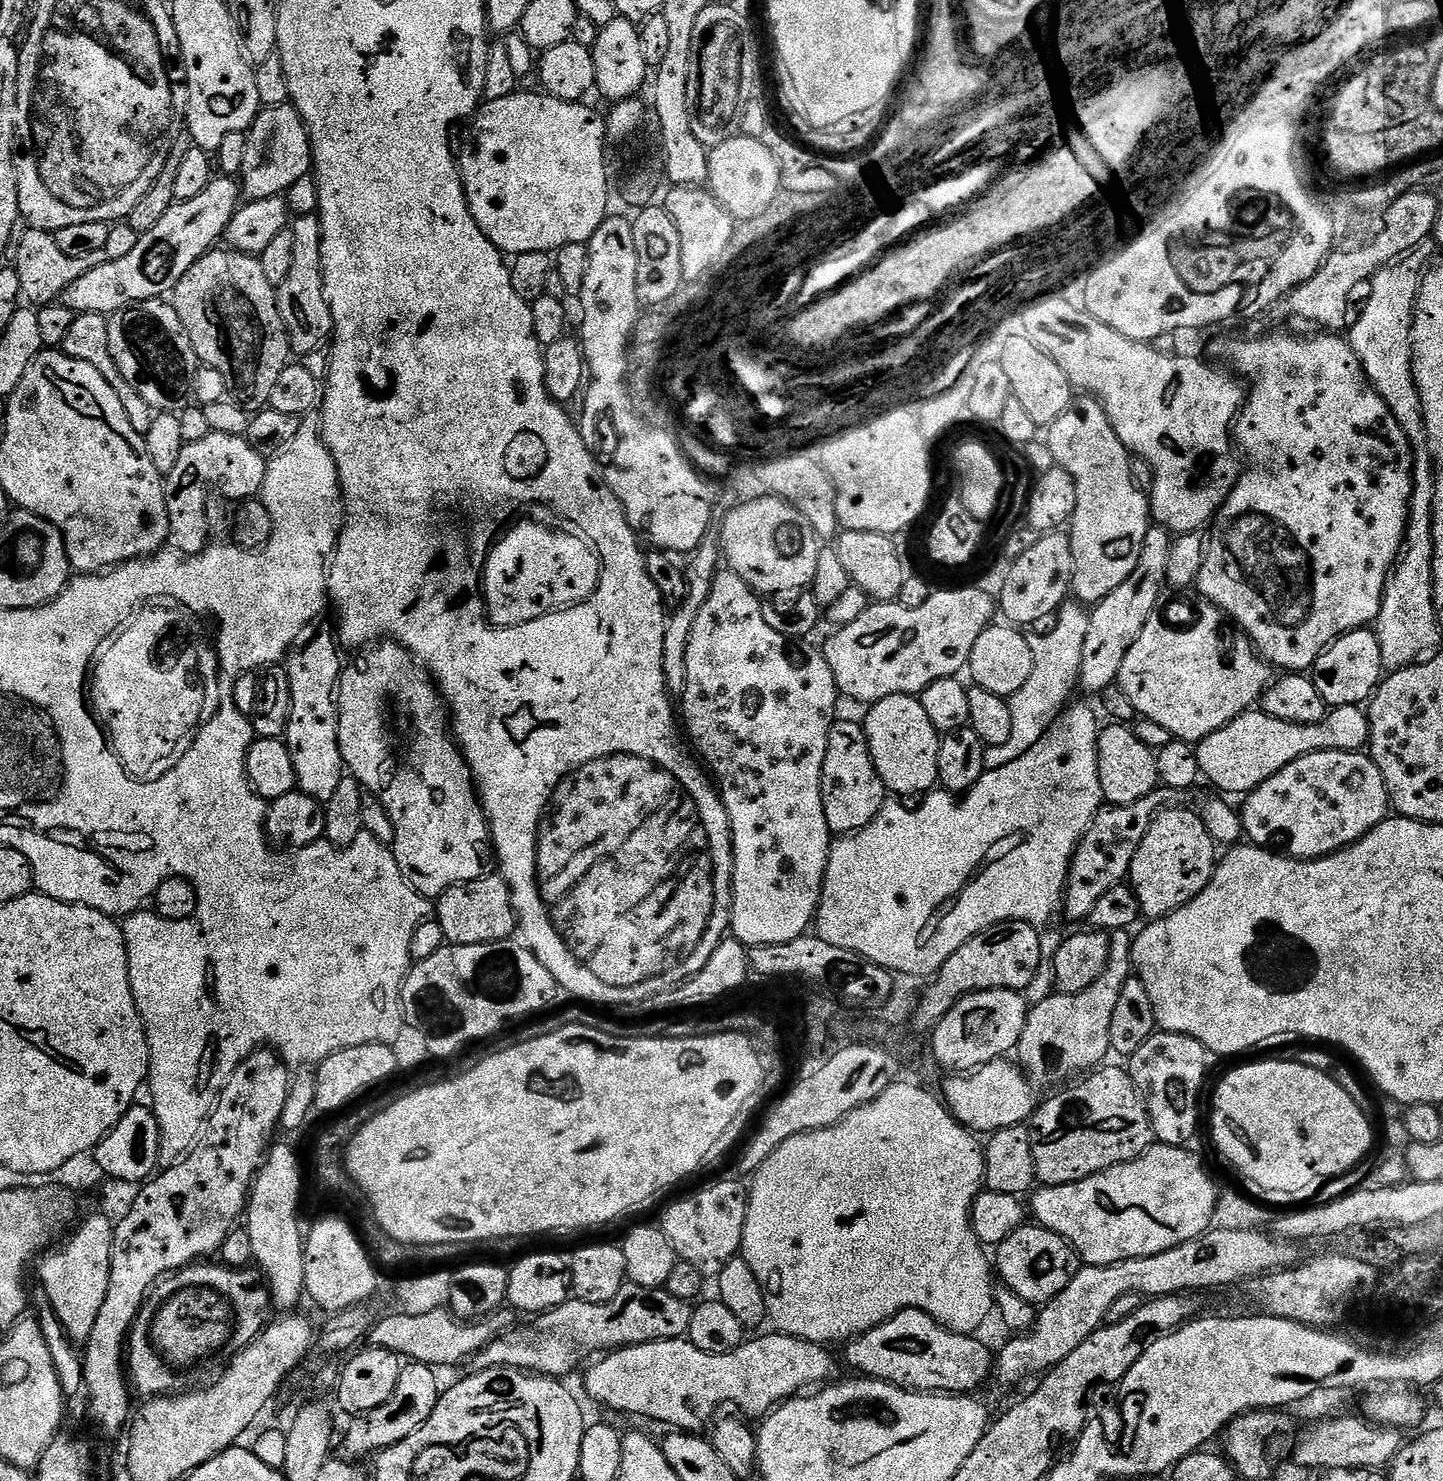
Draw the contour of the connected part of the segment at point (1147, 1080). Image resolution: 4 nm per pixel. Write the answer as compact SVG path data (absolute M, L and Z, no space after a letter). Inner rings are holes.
M1157 1030L1150 1039L1142 1042L1138 1050L1130 1057L1126 1064L1126 1071L1132 1077L1136 1091L1144 1101L1144 1109L1152 1123L1152 1135L1161 1144L1187 1145L1188 1139L1196 1132L1196 1123L1200 1120L1200 1091L1204 1088L1204 1075L1208 1072L1208 1049L1189 1036L1162 1032Z

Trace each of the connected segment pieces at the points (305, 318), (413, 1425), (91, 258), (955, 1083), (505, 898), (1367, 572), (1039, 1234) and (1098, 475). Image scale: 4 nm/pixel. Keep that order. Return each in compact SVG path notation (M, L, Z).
M319 215L295 217L291 221L290 231L294 234L294 259L290 265L290 274L286 274L286 282L278 285L274 307L279 323L284 324L288 331L291 351L295 355L297 352L298 355L304 356L333 335L330 306L324 297L322 230Z
M408 1362L403 1365L400 1374L400 1380L397 1382L397 1388L393 1390L392 1397L384 1404L357 1415L352 1425L348 1428L348 1433L344 1436L344 1448L352 1456L368 1456L380 1452L383 1448L394 1446L430 1418L434 1414L434 1406L438 1406L442 1383L436 1377L437 1369L430 1364L421 1364L419 1362Z
M29 227L27 231L24 233L21 231L14 244L14 256L16 252L14 271L18 274L20 296L28 299L25 301L29 305L43 306L57 303L70 286L70 282L78 282L78 278L82 278L86 270L94 270L94 266L103 264L105 261L103 252L86 254L82 258L70 258L70 254L65 254L59 248L53 233L34 227Z
M1001 1058L967 1074L952 1074L944 1084L943 1103L949 1112L973 1133L991 1134L1003 1128L1015 1128L1031 1121L1038 1107L1037 1089L1024 1069L1011 1059Z
M489 874L480 880L466 882L446 890L434 904L434 916L442 926L442 934L448 944L489 944L495 940L507 940L517 931L516 915L512 905L512 892L499 874Z
M1272 332L1269 336L1256 336L1253 340L1228 340L1220 348L1221 354L1228 359L1227 367L1237 377L1249 376L1253 380L1252 392L1250 388L1234 425L1234 440L1246 461L1246 467L1241 471L1234 490L1211 521L1212 536L1210 532L1206 540L1198 581L1199 595L1223 610L1229 621L1246 633L1256 651L1273 669L1284 668L1280 670L1288 674L1307 673L1339 636L1345 636L1356 628L1368 628L1378 618L1384 587L1388 585L1388 577L1392 575L1404 547L1414 479L1413 441L1402 430L1398 418L1394 418L1390 406L1369 384L1368 376L1347 339L1340 334L1316 335L1320 336L1291 336L1288 332Z
M1025 1226L1014 1230L1001 1244L994 1248L994 1268L1002 1279L1003 1287L1014 1290L1018 1298L1037 1306L1043 1306L1053 1300L1080 1271L1082 1261L1076 1255L1076 1249L1050 1230L1039 1226Z
M1095 398L1084 399L1088 400L1077 399L1054 423L1047 425L1046 443L1050 454L1054 454L1056 467L1068 471L1078 490L1078 502L1070 521L1076 567L1072 575L1072 592L1079 603L1095 606L1102 598L1106 598L1106 594L1110 594L1110 590L1118 590L1118 586L1122 586L1122 582L1134 574L1134 566L1138 566L1138 558L1144 549L1144 539L1150 527L1150 500L1145 489L1132 476L1133 457L1118 434L1114 434L1114 426L1110 426L1104 405Z

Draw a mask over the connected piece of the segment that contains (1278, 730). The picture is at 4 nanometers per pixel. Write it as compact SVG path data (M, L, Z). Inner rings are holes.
M1342 706L1331 709L1324 720L1317 724L1295 724L1286 722L1282 718L1274 718L1262 710L1249 710L1231 720L1226 726L1222 726L1222 730L1214 730L1214 734L1210 734L1205 740L1201 740L1199 744L1195 745L1194 751L1197 766L1200 768L1200 776L1204 780L1206 778L1214 787L1221 788L1220 792L1224 794L1228 794L1226 792L1247 794L1258 786L1262 786L1262 782L1266 782L1266 778L1274 778L1274 774L1278 774L1278 770L1282 770L1282 766L1290 766L1290 762L1294 762L1306 754L1325 752L1326 750L1359 752L1367 749L1369 744L1370 726L1368 725L1367 711L1360 706Z

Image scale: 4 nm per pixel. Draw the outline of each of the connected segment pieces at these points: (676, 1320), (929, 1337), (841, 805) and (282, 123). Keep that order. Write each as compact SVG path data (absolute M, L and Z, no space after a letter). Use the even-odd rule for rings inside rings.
M625 1282L610 1302L591 1304L570 1298L562 1306L537 1315L529 1328L516 1328L497 1340L496 1337L489 1339L488 1345L476 1353L474 1364L477 1369L518 1368L538 1376L568 1378L564 1376L570 1375L583 1360L591 1361L597 1354L687 1337L692 1309L689 1301L674 1298L664 1287L647 1288Z
M907 1308L882 1322L877 1328L866 1330L860 1336L847 1341L844 1356L853 1368L853 1373L873 1380L885 1380L913 1392L942 1392L945 1394L972 1394L991 1377L994 1372L994 1352L991 1352L975 1335L951 1332L942 1327L930 1314L917 1308Z
M837 719L832 725L830 738L826 742L826 762L822 762L822 810L826 814L828 831L833 834L859 832L884 809L885 803L886 789L882 778L878 778L878 770L870 754L863 723L856 721L855 724L852 720Z
M290 102L273 108L261 107L256 120L247 131L246 159L238 183L245 201L269 200L272 196L284 196L298 178L313 171L312 143L308 137L308 126Z

